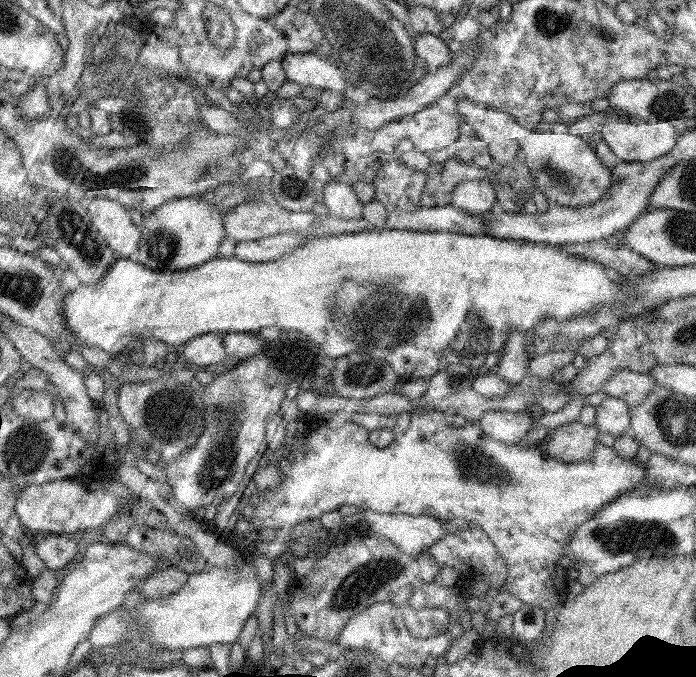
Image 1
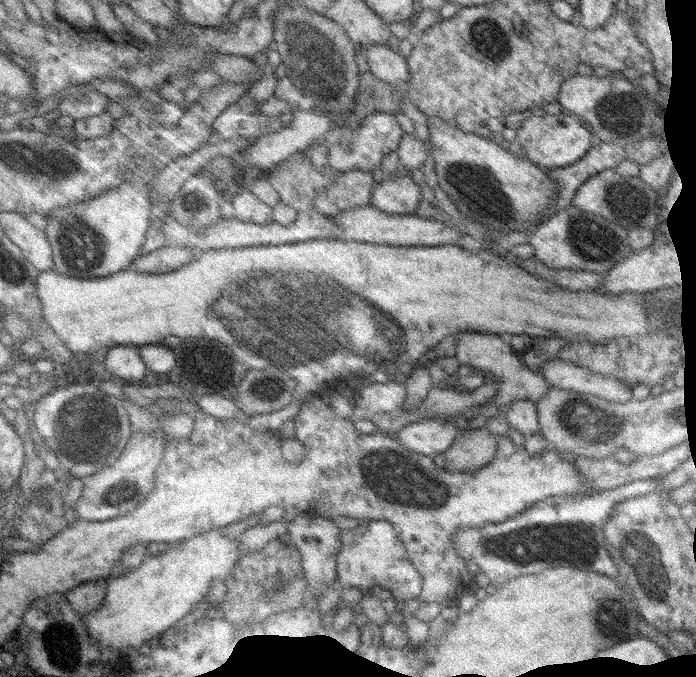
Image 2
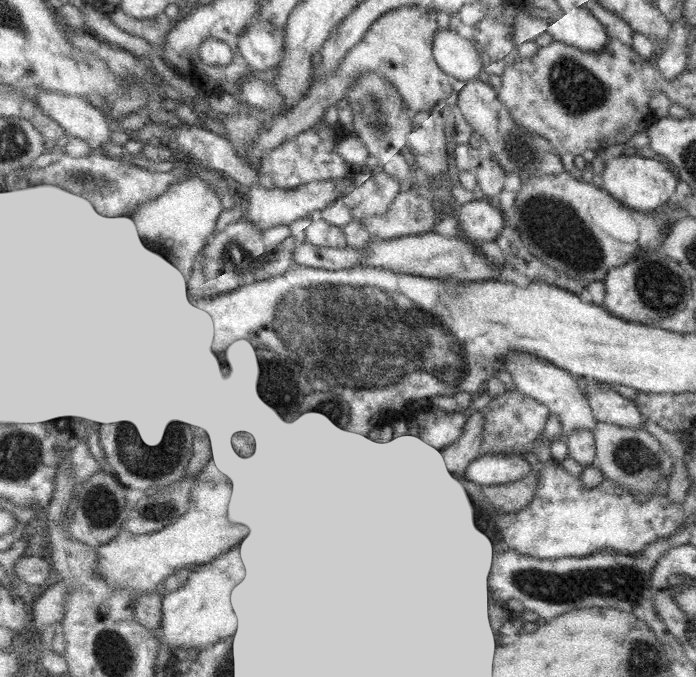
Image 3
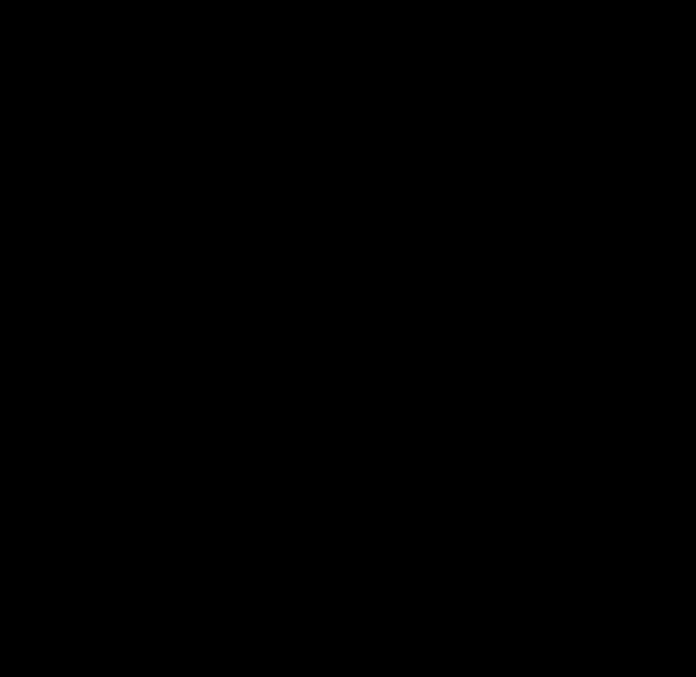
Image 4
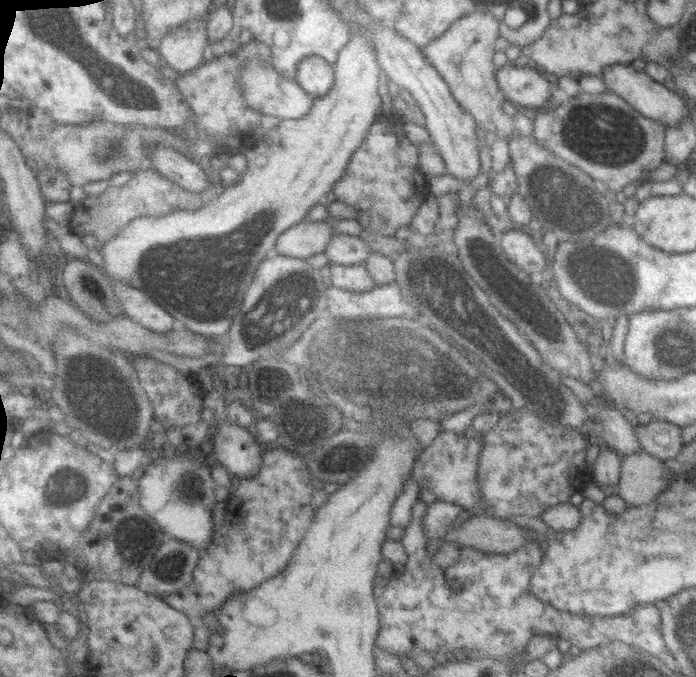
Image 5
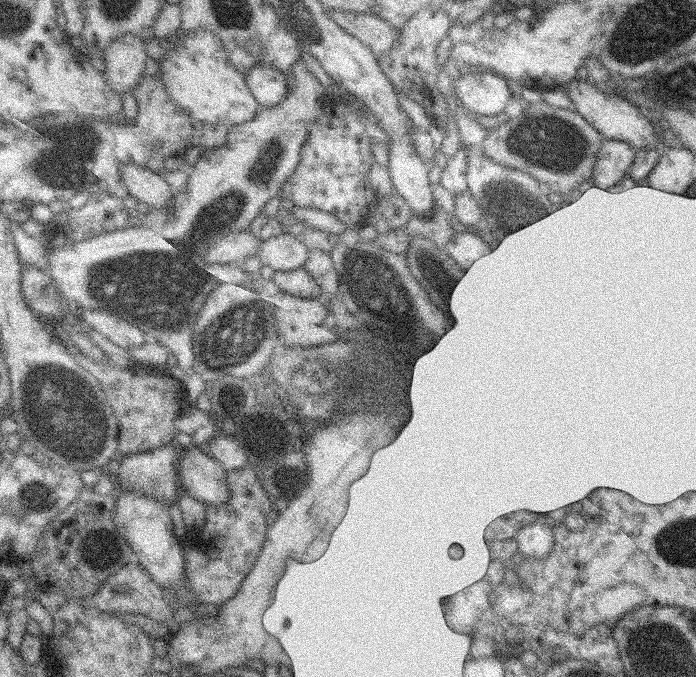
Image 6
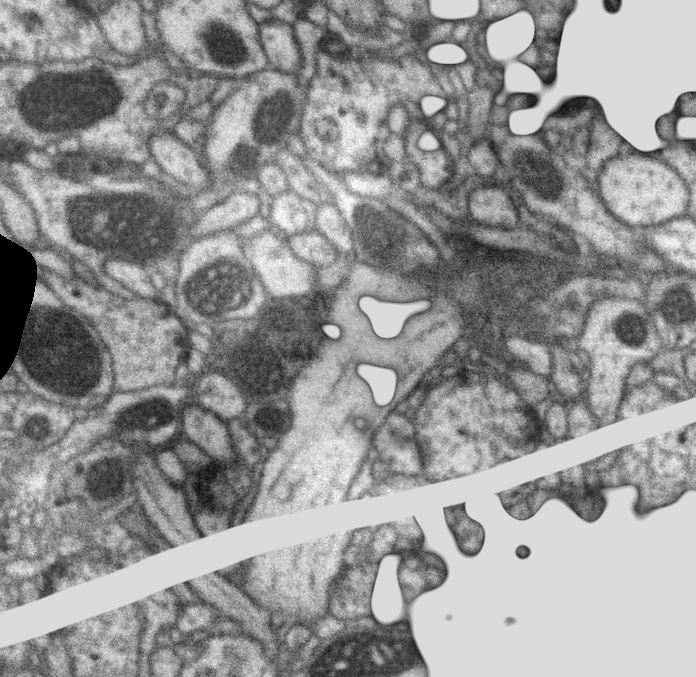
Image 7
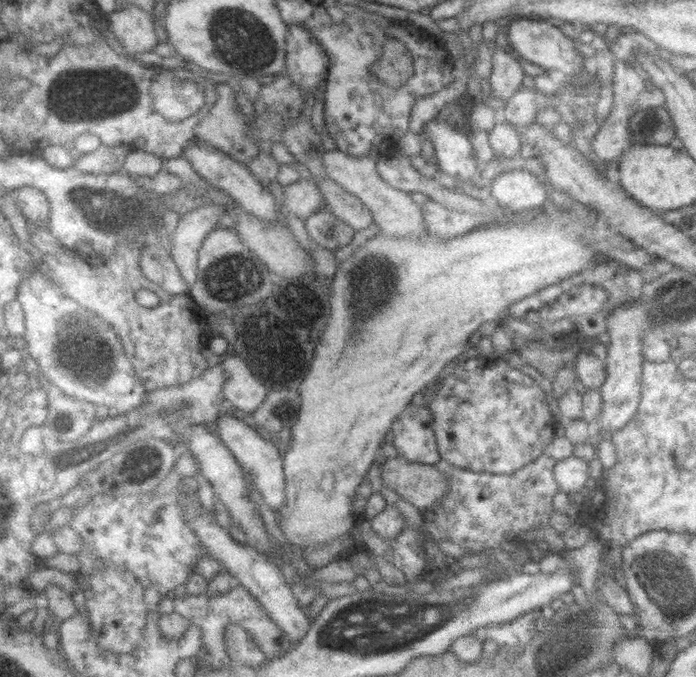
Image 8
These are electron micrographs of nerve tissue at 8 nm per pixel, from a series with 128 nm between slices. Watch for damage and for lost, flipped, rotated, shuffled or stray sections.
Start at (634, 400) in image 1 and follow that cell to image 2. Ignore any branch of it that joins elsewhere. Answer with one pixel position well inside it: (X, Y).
(488, 353)

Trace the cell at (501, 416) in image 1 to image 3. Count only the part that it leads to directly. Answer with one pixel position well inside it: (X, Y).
(487, 471)

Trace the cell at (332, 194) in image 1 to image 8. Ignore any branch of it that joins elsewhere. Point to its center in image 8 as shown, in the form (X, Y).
(329, 231)

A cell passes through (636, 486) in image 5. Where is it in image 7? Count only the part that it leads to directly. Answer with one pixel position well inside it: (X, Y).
(582, 425)

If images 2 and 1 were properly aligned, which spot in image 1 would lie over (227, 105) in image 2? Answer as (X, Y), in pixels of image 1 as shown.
(286, 100)

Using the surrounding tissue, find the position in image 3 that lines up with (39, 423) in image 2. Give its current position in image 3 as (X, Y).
(99, 430)

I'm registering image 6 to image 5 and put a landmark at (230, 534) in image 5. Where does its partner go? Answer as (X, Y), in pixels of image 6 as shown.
(190, 551)

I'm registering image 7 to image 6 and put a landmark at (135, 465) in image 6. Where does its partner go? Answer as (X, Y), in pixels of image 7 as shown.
(127, 401)

